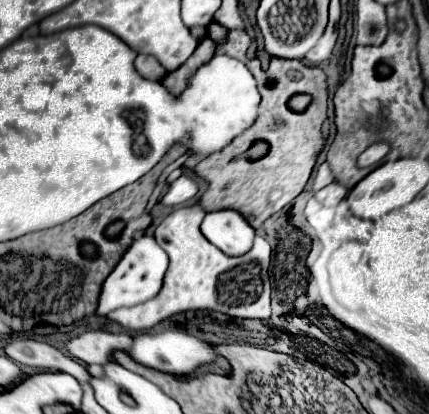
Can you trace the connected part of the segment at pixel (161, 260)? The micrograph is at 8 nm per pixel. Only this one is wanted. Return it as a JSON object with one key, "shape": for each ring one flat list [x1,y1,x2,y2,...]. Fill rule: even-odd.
{"shape":[[143,235,139,241,135,241,127,249,127,253,117,263,117,267,105,279,103,293,99,297,97,315,109,315,117,307,139,305,139,303,145,303,145,301,153,299,161,291,161,287,163,287,165,271,167,271,167,255,165,255,165,251,155,243,153,237]]}

